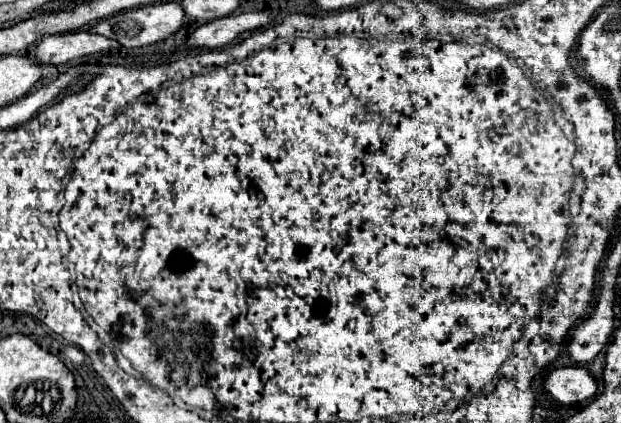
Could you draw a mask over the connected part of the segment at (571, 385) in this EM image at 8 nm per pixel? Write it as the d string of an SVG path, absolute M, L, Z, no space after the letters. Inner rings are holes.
M583 367L553 369L545 381L545 391L563 405L577 405L589 401L597 393L597 381Z

